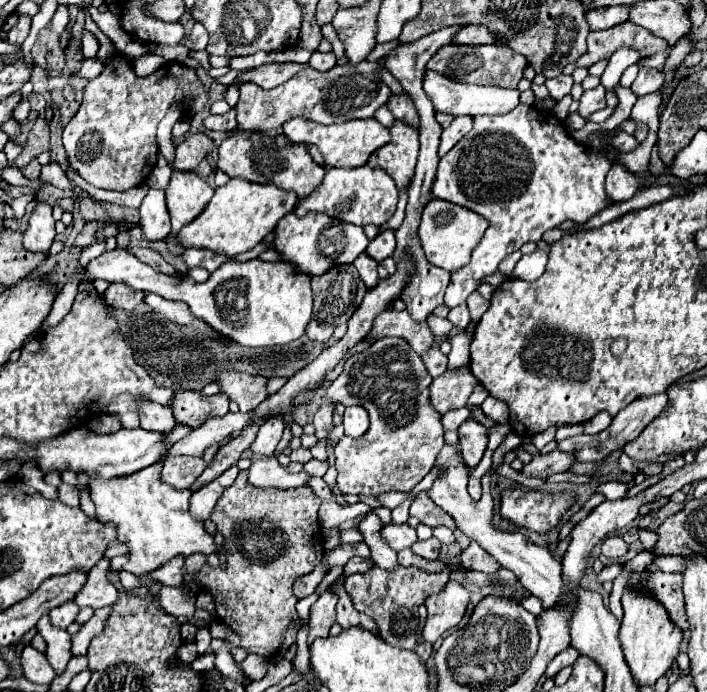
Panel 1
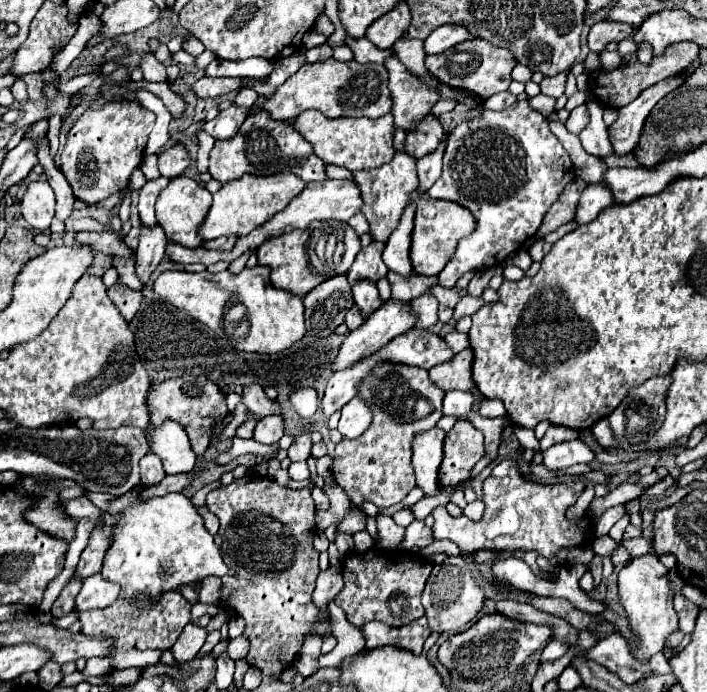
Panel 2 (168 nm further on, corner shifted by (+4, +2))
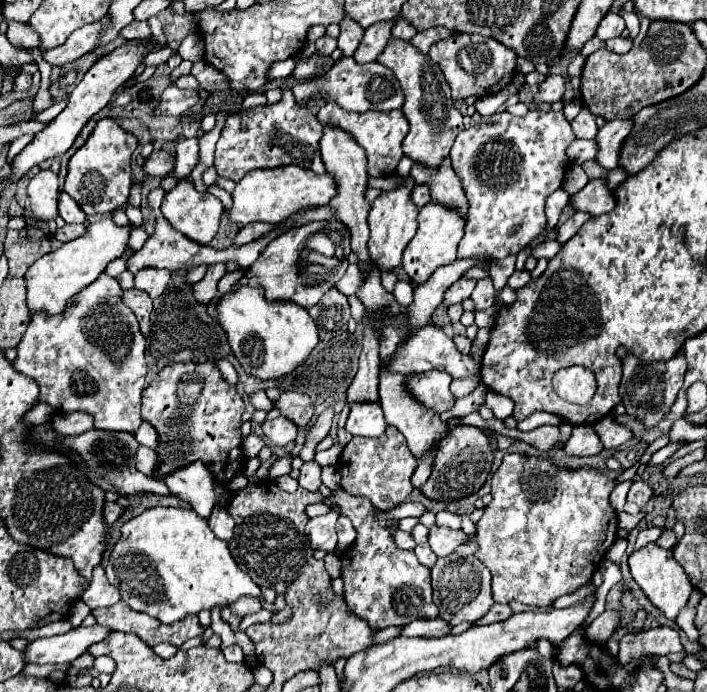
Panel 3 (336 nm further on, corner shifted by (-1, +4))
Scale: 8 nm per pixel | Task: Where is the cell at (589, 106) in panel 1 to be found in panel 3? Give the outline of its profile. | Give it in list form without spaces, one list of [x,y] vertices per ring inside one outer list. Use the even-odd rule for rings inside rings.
[[[587,106],[581,108],[581,112],[571,120],[571,128],[577,138],[595,138],[597,136],[597,124],[595,116]]]

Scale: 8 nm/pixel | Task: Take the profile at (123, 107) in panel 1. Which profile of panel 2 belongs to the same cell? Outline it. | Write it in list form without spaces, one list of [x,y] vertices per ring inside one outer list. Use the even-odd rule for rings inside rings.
[[[110,102],[100,110],[88,110],[68,132],[60,172],[68,178],[74,198],[92,206],[126,188],[130,174],[140,166],[154,114],[134,102]]]

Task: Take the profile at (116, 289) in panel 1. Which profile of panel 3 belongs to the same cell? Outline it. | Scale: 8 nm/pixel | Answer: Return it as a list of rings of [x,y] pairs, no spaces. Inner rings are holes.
[[[137,288],[125,290],[123,292],[123,304],[129,306],[135,312],[135,316],[139,320],[139,326],[141,326],[141,332],[143,332],[143,336],[147,336],[149,328],[151,328],[149,316],[151,316],[151,310],[153,310],[149,294],[147,292],[139,292]]]

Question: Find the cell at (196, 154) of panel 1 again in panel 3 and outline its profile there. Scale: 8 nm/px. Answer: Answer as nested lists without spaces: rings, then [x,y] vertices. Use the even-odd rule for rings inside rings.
[[[157,150],[153,152],[147,160],[145,160],[145,166],[143,170],[149,174],[149,176],[167,176],[171,170],[175,168],[175,156],[165,152],[165,150]]]

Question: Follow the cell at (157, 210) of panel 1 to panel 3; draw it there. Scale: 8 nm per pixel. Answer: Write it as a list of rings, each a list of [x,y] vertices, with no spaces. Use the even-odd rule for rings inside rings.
[[[141,268],[135,274],[135,286],[143,292],[147,292],[151,298],[157,298],[163,294],[167,282],[169,282],[171,272],[163,270],[163,268]]]

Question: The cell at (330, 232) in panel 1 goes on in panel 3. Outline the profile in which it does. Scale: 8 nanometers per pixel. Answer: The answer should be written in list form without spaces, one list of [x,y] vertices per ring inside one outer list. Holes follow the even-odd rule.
[[[341,220],[317,222],[315,226],[305,224],[301,228],[293,228],[285,234],[281,234],[279,238],[275,238],[265,248],[265,252],[255,260],[255,264],[245,272],[243,280],[235,288],[245,284],[245,280],[247,280],[247,284],[261,284],[265,288],[267,300],[291,300],[303,308],[309,308],[309,306],[317,304],[317,300],[329,288],[333,288],[337,284],[337,280],[341,280],[341,276],[345,274],[345,270],[349,266],[349,260],[347,260],[349,254],[351,254],[351,234],[349,234],[349,228]],[[325,234],[331,240],[329,246],[333,248],[333,256],[327,256],[321,252],[321,246],[325,248],[325,244],[323,244]],[[315,236],[319,236],[319,238],[315,238]],[[315,242],[319,242],[321,246],[317,246]]]

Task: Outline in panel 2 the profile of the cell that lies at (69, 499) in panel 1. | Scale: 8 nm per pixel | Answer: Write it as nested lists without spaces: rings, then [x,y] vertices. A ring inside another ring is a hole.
[[[86,496],[82,498],[74,498],[66,502],[66,510],[72,518],[88,518],[88,520],[98,520],[100,516],[104,516],[104,512],[100,508],[96,508]]]

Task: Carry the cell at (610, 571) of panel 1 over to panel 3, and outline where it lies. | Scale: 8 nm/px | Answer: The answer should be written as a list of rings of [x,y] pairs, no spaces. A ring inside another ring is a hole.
[[[645,528],[645,530],[641,530],[639,536],[637,536],[637,540],[635,540],[635,550],[647,546],[649,542],[655,542],[661,536],[661,532],[663,532],[661,528]]]

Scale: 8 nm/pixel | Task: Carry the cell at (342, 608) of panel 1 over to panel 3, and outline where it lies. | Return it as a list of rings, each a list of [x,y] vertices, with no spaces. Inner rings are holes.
[[[419,618],[413,620],[411,624],[401,626],[401,636],[425,636],[425,638],[433,638],[433,636],[445,636],[449,634],[449,624],[445,624],[445,620],[441,618]]]

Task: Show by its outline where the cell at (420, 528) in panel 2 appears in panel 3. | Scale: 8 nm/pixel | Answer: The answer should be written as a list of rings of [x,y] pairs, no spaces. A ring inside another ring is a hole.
[[[431,526],[427,542],[431,550],[437,556],[447,556],[451,554],[459,544],[465,542],[465,534],[461,530],[451,530],[451,528],[441,528],[441,526]]]

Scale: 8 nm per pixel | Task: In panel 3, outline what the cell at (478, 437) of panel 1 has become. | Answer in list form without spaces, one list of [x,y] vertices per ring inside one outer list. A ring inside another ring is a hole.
[[[459,424],[447,432],[445,440],[441,440],[441,448],[437,450],[433,462],[433,472],[429,476],[429,482],[421,486],[421,492],[433,500],[455,500],[469,496],[483,486],[491,470],[491,464],[493,464],[493,450],[487,434],[481,428]]]

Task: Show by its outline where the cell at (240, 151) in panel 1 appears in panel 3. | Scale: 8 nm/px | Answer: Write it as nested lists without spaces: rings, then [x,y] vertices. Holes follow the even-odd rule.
[[[283,88],[281,92],[283,98],[275,104],[257,106],[245,110],[243,114],[227,118],[221,138],[217,142],[215,168],[219,176],[239,182],[249,170],[277,168],[285,164],[301,164],[315,174],[325,174],[325,164],[319,156],[319,140],[323,136],[323,128],[317,116],[309,108],[297,106],[289,88]]]

